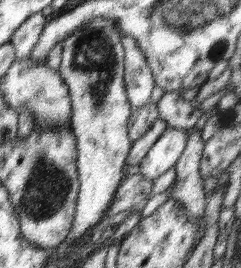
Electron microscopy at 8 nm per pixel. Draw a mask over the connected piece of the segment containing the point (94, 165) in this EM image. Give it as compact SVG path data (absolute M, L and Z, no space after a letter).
M95 17L94 19L88 20L84 22L83 25L76 28L74 33L71 33L64 41L62 41L62 58L61 64L58 69L58 72L61 74L62 79L66 82L66 85L69 89L69 96L71 101L71 132L75 135L77 141L77 174L79 181L79 190L77 195L77 204L74 214L74 219L72 222L72 227L70 231L67 233L65 237L66 245L71 245L74 241L83 240L85 237L88 238L91 230L95 227L95 225L102 221L102 218L107 213L108 207L113 202L115 191L118 189L118 186L121 184L121 181L126 177L125 173L125 165L127 165L127 157L132 147L132 143L130 138L128 137L128 119L131 115L131 105L127 100L126 88L125 88L125 53L123 50L123 45L121 44L122 34L118 28L118 21L115 19L106 19L105 17Z

